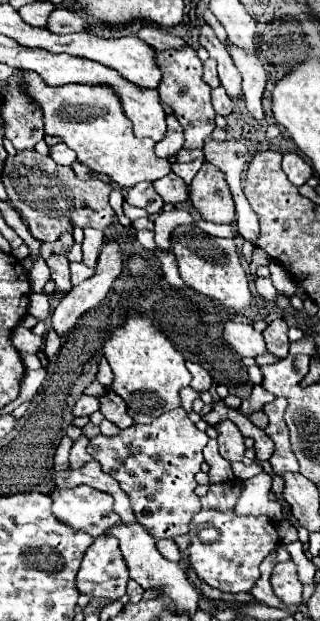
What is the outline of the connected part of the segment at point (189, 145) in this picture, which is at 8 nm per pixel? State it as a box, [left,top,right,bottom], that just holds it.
[155,44,215,150]

